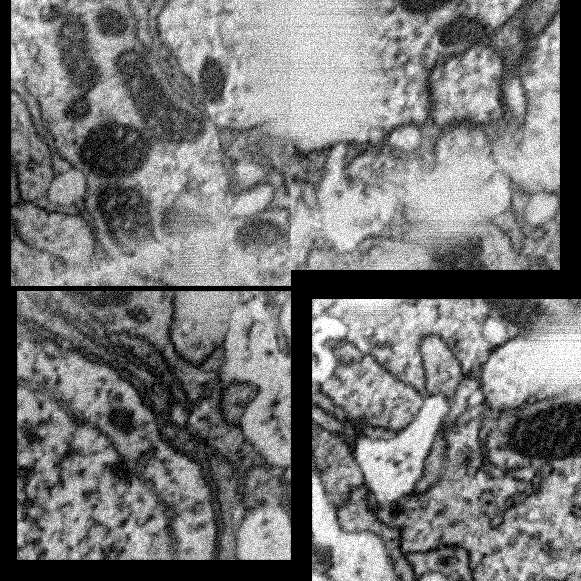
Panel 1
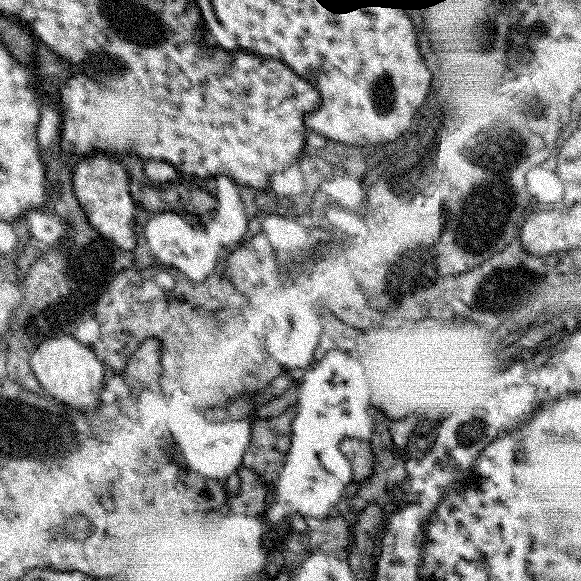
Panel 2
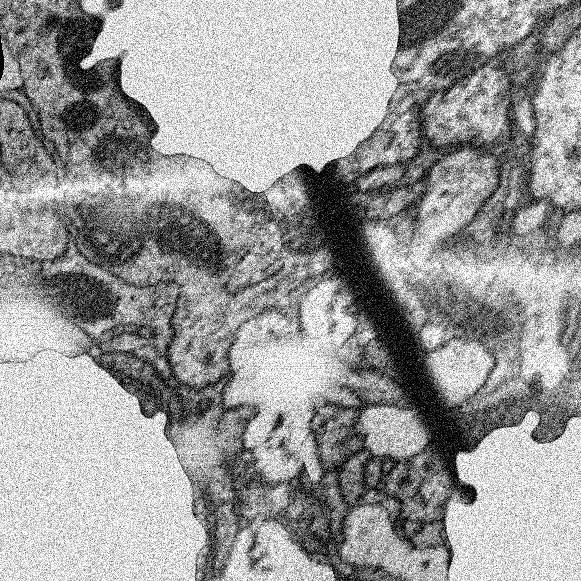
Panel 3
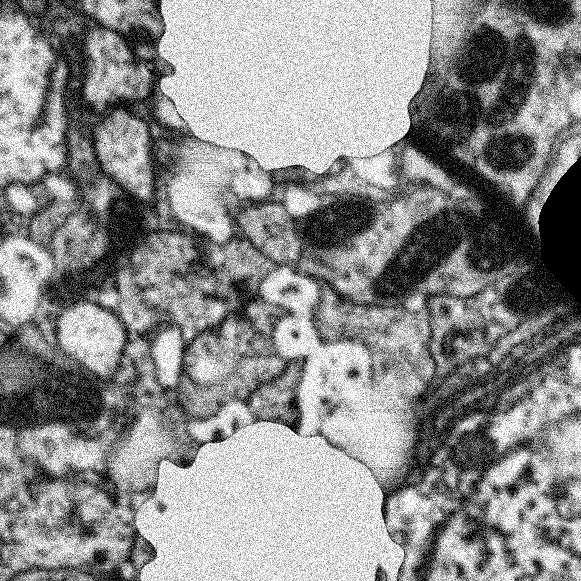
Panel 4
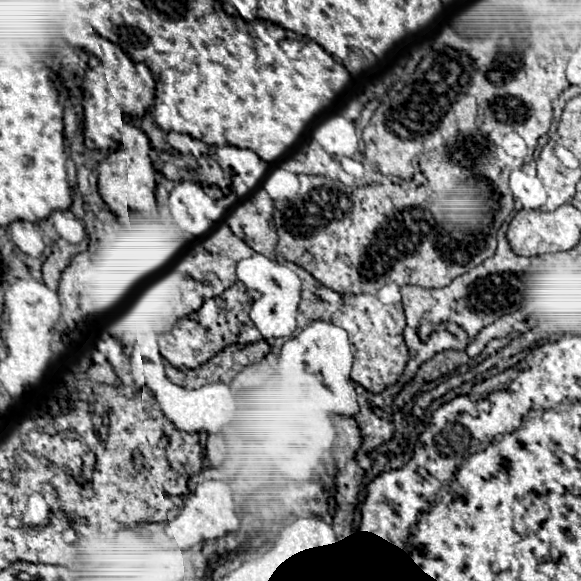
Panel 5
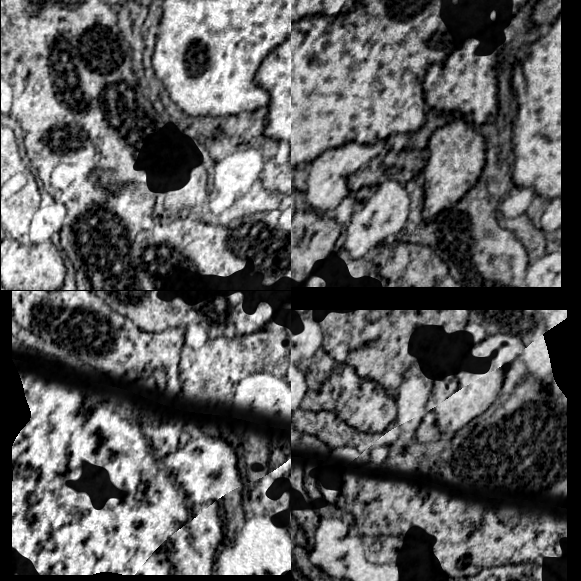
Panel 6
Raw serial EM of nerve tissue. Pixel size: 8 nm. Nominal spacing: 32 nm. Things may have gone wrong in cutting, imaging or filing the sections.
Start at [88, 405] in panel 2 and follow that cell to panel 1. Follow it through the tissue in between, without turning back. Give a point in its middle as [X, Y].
[517, 369]

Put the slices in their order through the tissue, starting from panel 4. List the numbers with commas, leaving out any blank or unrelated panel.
4, 6, 5, 3, 2, 1

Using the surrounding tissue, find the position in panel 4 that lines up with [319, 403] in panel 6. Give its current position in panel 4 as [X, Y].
[258, 350]

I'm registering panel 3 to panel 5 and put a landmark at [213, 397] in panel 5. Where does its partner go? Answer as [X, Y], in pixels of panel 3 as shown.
[381, 418]

